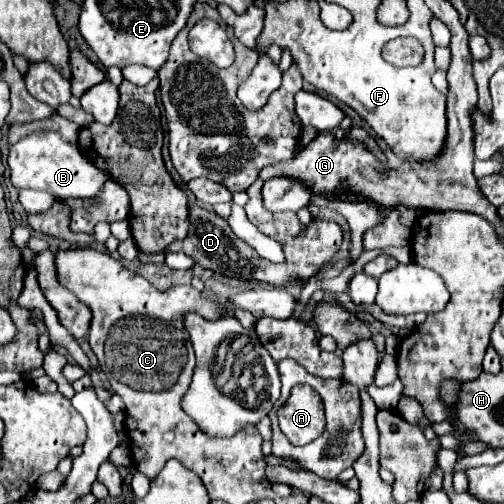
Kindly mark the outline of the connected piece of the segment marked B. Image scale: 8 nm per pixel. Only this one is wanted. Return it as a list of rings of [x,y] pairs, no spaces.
[[[36,132],[14,144],[10,148],[8,166],[12,170],[10,180],[18,190],[42,190],[54,200],[92,198],[110,178],[104,170],[96,168],[78,146],[64,142],[56,132]]]

